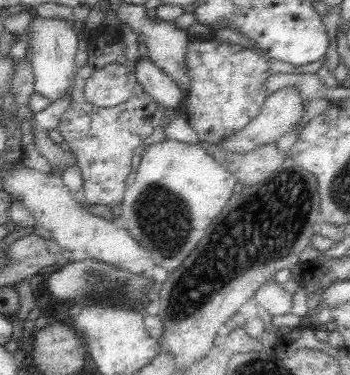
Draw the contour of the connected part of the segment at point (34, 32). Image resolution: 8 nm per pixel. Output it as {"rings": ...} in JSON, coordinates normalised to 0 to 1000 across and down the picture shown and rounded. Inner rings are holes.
{"rings":[[[100,45],[63,101],[86,117],[91,189],[97,197],[97,245],[123,253],[140,280],[183,261],[203,240],[203,208],[214,203],[214,131],[220,93],[206,56]]]}

